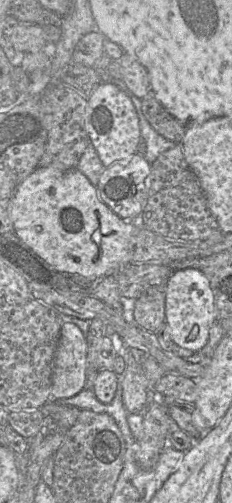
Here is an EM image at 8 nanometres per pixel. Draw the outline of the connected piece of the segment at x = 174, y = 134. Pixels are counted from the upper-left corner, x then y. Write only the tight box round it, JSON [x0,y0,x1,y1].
[142,90,187,143]

